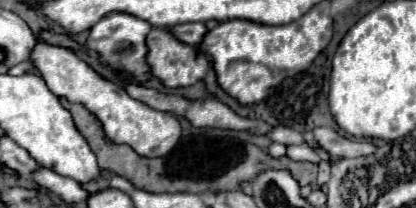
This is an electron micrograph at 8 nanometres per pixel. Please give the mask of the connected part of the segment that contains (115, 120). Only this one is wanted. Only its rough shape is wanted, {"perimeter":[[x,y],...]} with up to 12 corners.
{"perimeter":[[38,43],[50,91],[84,105],[114,143],[164,157],[174,115],[100,77],[66,47]]}

